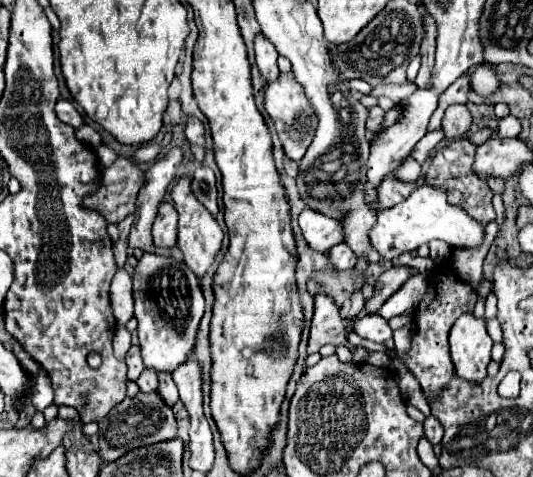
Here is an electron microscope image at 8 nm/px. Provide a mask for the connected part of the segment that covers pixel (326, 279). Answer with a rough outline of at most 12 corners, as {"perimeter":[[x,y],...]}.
{"perimeter":[[351,271],[315,273],[311,295],[331,295],[341,307],[353,289],[361,289],[365,275]]}

